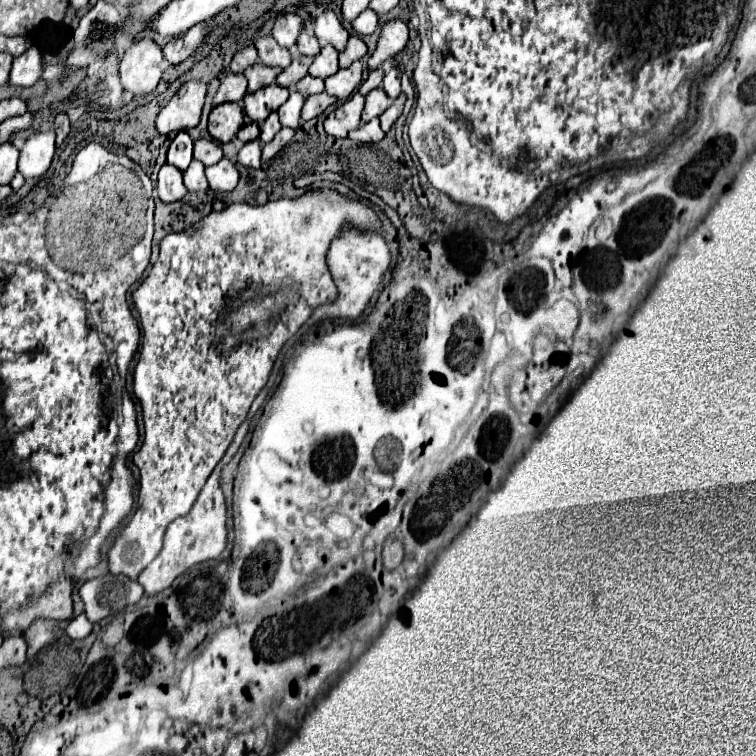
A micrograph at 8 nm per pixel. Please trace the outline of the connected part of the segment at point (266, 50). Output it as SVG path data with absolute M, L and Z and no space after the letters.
M272 36L258 38L258 40L256 40L256 50L258 50L260 60L262 60L266 66L286 68L286 66L292 62L290 52L284 52L284 48L280 48L280 46L276 44L276 40L272 40Z

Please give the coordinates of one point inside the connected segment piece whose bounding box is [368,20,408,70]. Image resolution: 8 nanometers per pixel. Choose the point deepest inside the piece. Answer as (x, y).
(394, 36)

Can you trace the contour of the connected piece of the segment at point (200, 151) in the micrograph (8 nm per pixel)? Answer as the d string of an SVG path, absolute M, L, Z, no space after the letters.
M196 140L194 142L194 158L204 162L204 166L212 166L222 160L222 148L210 140Z

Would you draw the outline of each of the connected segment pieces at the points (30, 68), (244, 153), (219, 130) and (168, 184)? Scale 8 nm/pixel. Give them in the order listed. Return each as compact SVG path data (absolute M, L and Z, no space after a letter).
M30 46L24 54L14 58L10 84L14 84L14 86L32 86L32 84L36 84L36 80L40 80L42 72L44 72L42 52L40 52L38 46Z
M256 140L246 142L238 152L238 162L246 168L260 168L260 144Z
M228 102L228 104L220 104L210 112L210 120L208 120L208 132L212 134L214 140L226 144L230 140L236 138L238 130L246 124L246 114L242 110L240 104Z
M164 164L160 168L156 188L158 188L158 198L166 204L182 200L188 192L186 186L182 184L182 172L178 168L172 168L170 164Z

